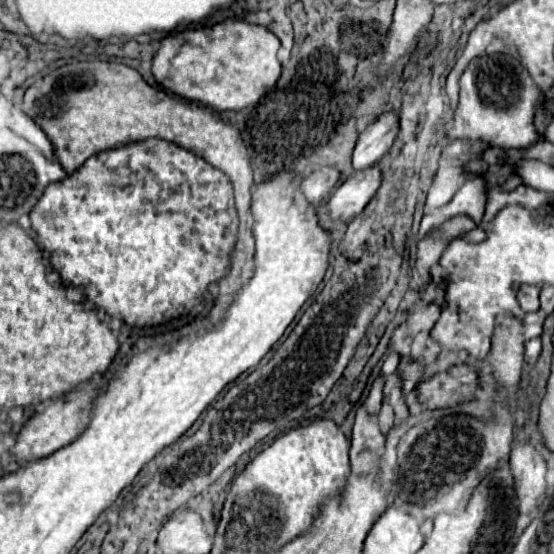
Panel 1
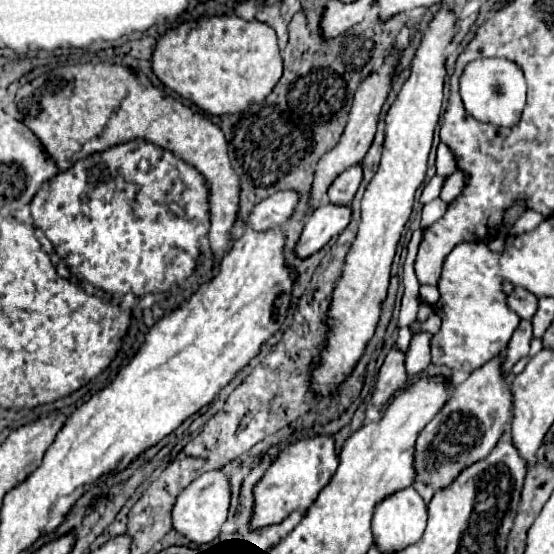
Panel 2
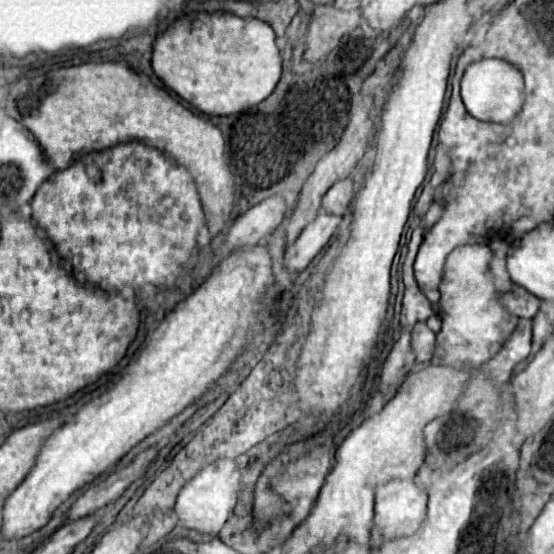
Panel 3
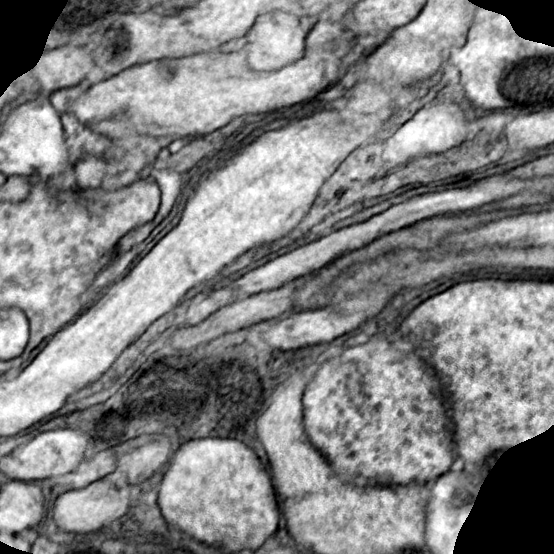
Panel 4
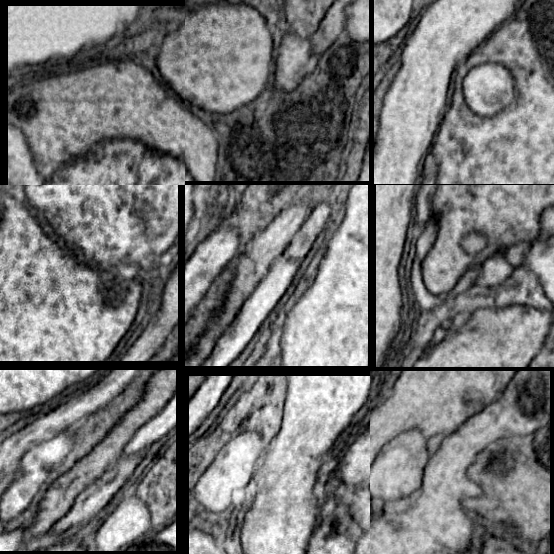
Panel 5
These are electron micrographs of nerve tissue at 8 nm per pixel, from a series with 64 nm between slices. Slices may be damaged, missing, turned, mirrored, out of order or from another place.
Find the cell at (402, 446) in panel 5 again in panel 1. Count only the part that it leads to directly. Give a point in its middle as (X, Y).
(396, 538)

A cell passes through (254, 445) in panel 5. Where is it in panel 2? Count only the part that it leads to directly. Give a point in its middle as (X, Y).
(201, 511)

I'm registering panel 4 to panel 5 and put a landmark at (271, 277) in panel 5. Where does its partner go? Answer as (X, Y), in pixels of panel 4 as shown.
(283, 276)

